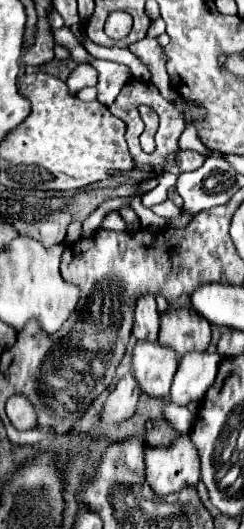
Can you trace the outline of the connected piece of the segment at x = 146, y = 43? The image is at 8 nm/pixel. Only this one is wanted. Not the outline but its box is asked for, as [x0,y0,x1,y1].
[129,38,191,122]

